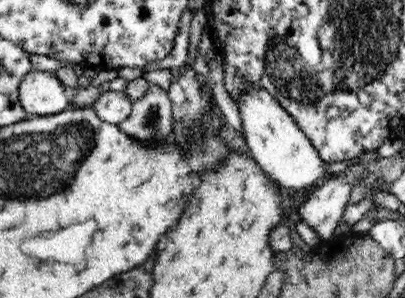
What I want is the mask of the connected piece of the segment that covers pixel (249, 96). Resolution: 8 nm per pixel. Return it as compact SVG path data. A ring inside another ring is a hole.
M250 86L243 90L240 88L237 93L237 105L242 116L242 136L251 155L267 174L278 180L287 190L302 191L306 187L312 187L314 183L322 183L325 180L324 175L338 175L356 164L352 159L326 163L298 127L293 116L264 87Z

